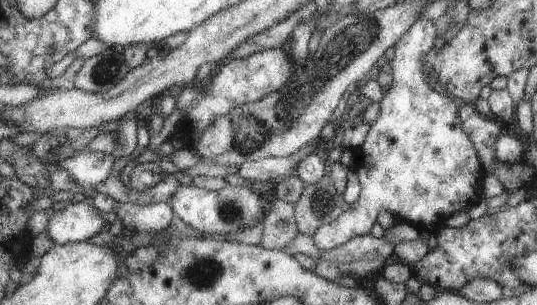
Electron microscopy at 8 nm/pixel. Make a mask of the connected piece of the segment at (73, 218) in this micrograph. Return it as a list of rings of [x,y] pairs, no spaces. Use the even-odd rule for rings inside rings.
[[[68,203],[64,209],[46,211],[48,223],[43,230],[56,245],[70,242],[87,242],[99,233],[105,224],[100,212],[93,205]]]

